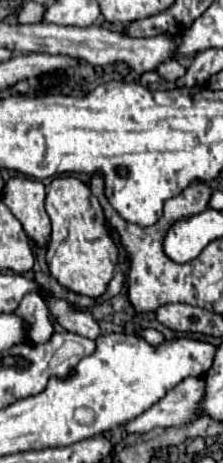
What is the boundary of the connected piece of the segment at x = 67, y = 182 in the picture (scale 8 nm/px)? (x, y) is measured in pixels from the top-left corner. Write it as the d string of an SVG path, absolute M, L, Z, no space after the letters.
M65 175L55 177L49 185L49 193L45 199L47 213L51 217L53 233L47 251L47 263L51 275L67 289L87 295L87 297L101 297L107 291L107 285L115 273L119 251L111 237L107 219L97 197L89 191L85 183L79 179Z

